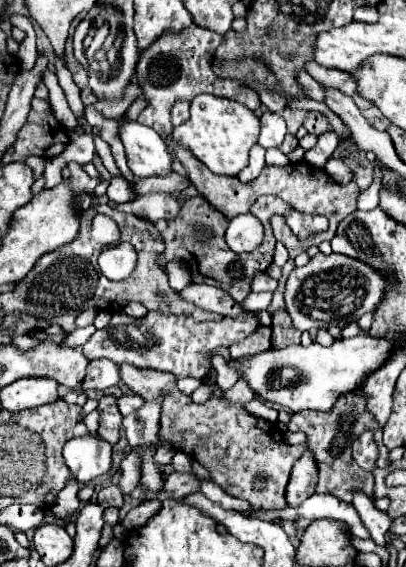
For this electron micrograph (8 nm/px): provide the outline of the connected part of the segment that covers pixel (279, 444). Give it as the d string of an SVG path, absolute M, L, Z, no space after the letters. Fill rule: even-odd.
M121 366L121 380L141 398L161 398L161 420L159 420L159 442L155 448L169 444L193 456L211 478L229 494L249 502L253 510L281 510L287 506L285 488L289 474L297 458L305 452L303 444L287 444L277 424L251 416L245 405L255 398L245 382L237 380L221 398L211 398L205 404L195 404L191 396L177 388L177 378L169 372L137 370L135 366Z

